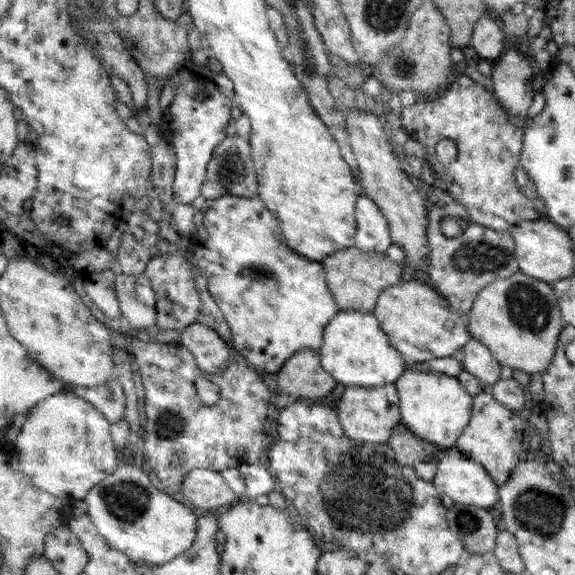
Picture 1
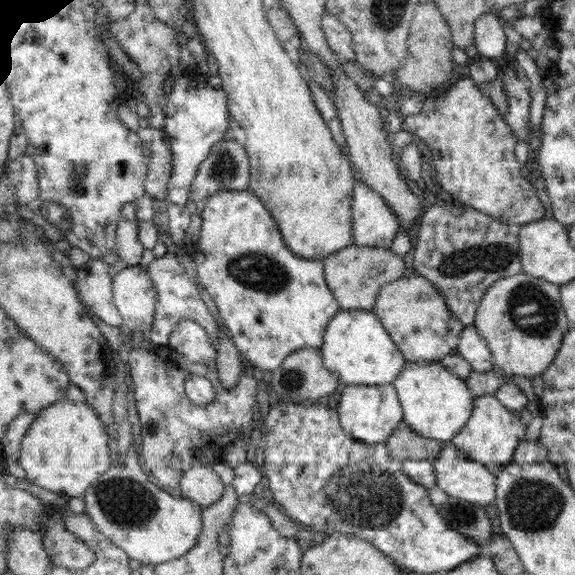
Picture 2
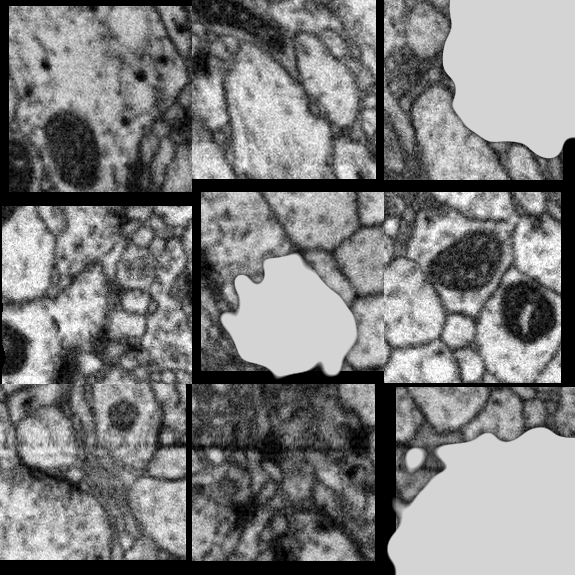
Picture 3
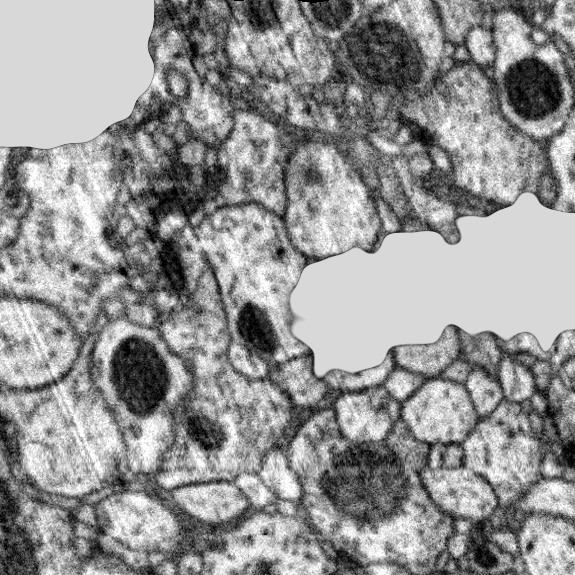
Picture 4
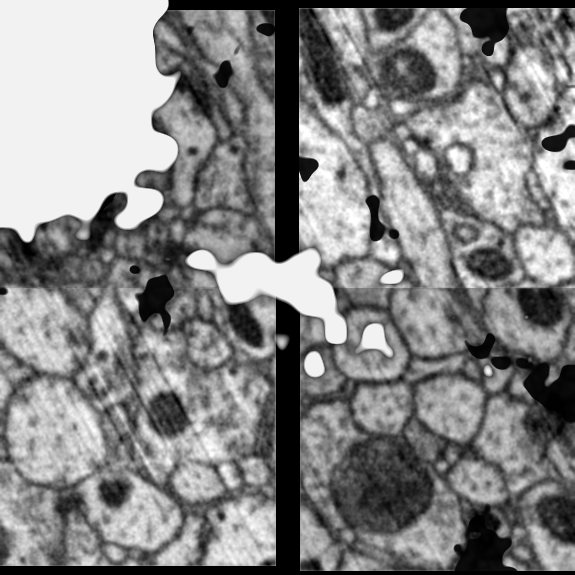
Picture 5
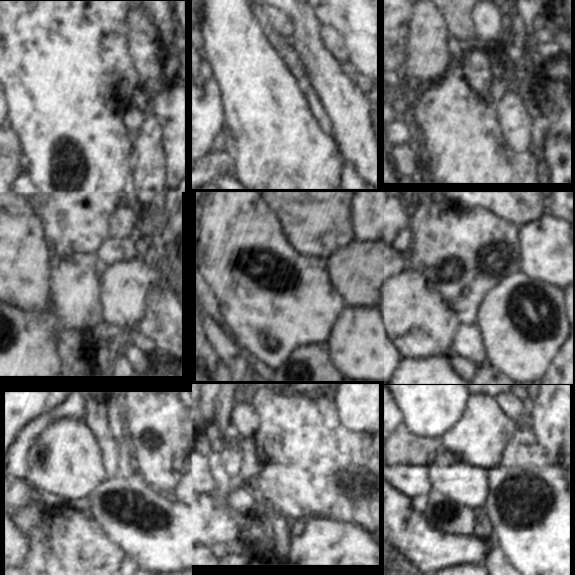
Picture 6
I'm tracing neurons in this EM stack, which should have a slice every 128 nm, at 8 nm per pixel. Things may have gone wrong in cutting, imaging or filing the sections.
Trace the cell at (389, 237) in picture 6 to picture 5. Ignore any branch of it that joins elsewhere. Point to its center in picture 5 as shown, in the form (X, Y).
(385, 247)

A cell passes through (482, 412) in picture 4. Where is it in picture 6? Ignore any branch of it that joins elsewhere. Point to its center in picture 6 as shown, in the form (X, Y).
(470, 343)

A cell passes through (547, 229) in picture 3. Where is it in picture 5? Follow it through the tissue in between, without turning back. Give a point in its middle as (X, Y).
(547, 255)

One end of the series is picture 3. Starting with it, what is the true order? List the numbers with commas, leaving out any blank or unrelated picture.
3, 6, 2, 1, 5, 4

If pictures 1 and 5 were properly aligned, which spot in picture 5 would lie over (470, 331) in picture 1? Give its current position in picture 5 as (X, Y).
(482, 326)

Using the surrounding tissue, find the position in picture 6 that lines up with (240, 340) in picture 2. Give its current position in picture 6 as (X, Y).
(243, 337)

